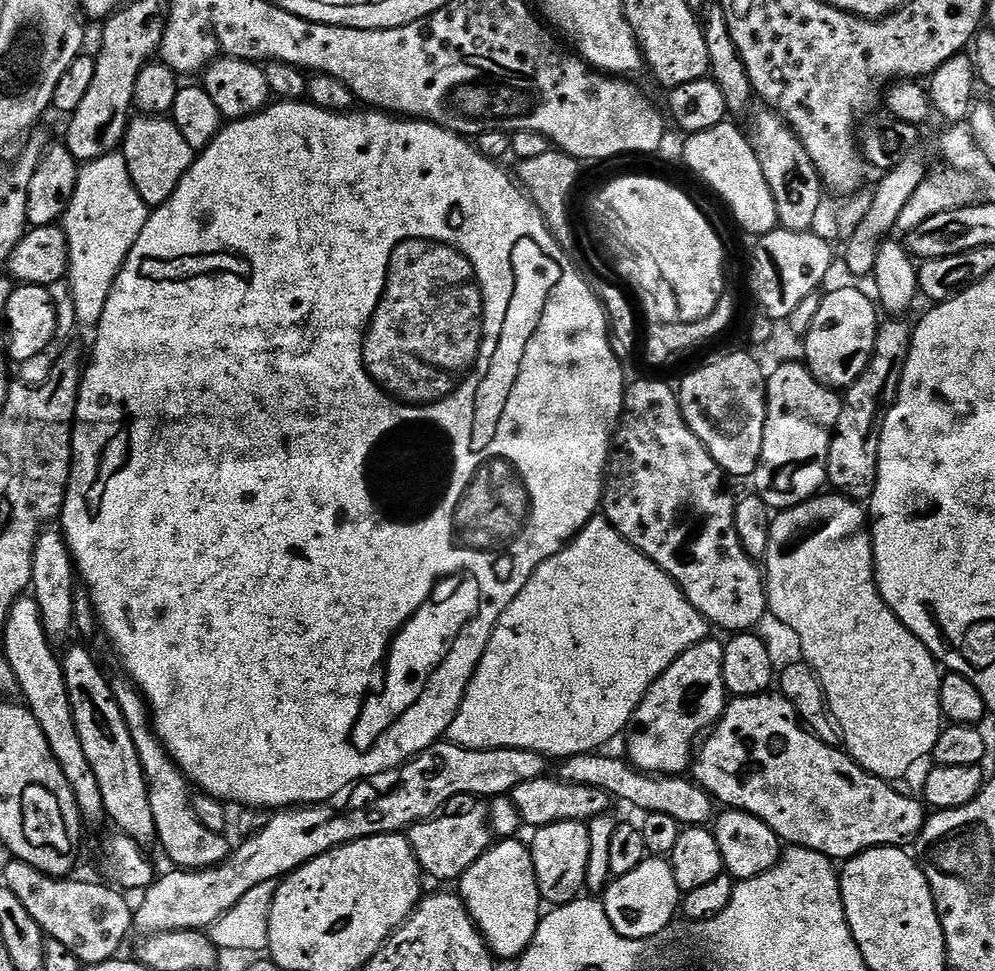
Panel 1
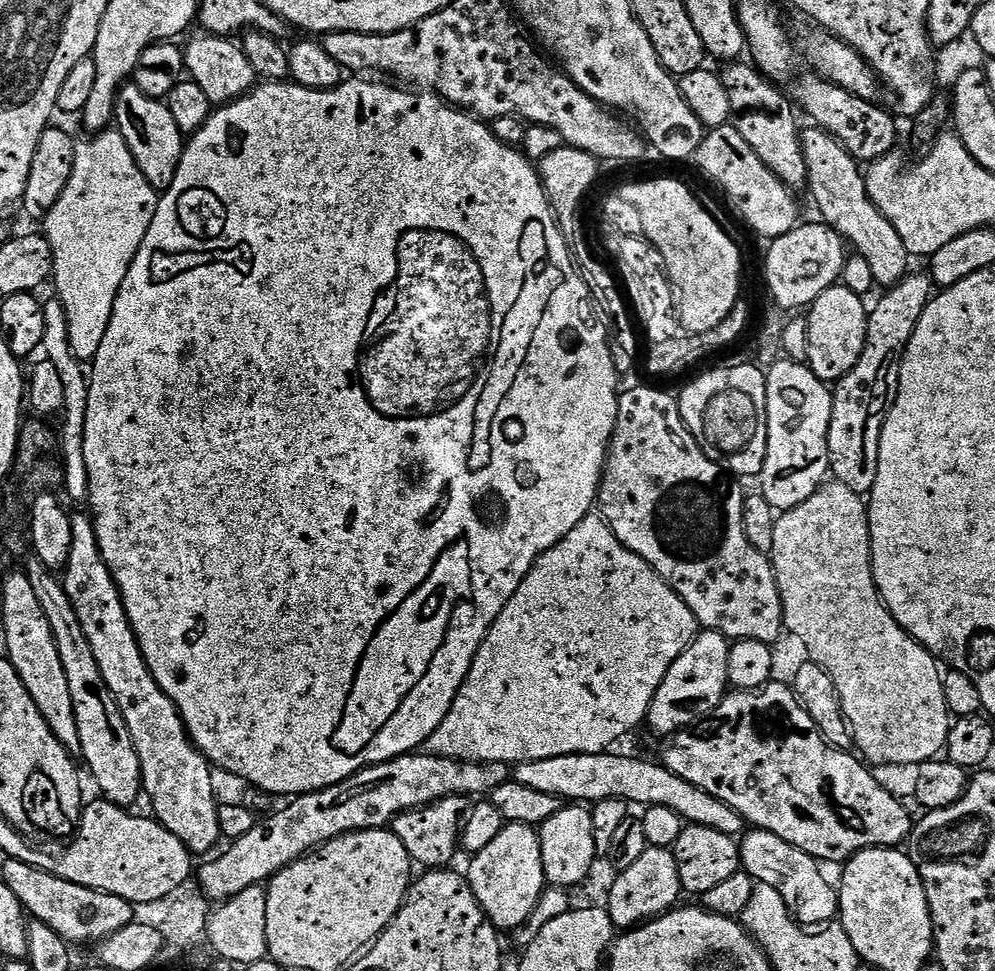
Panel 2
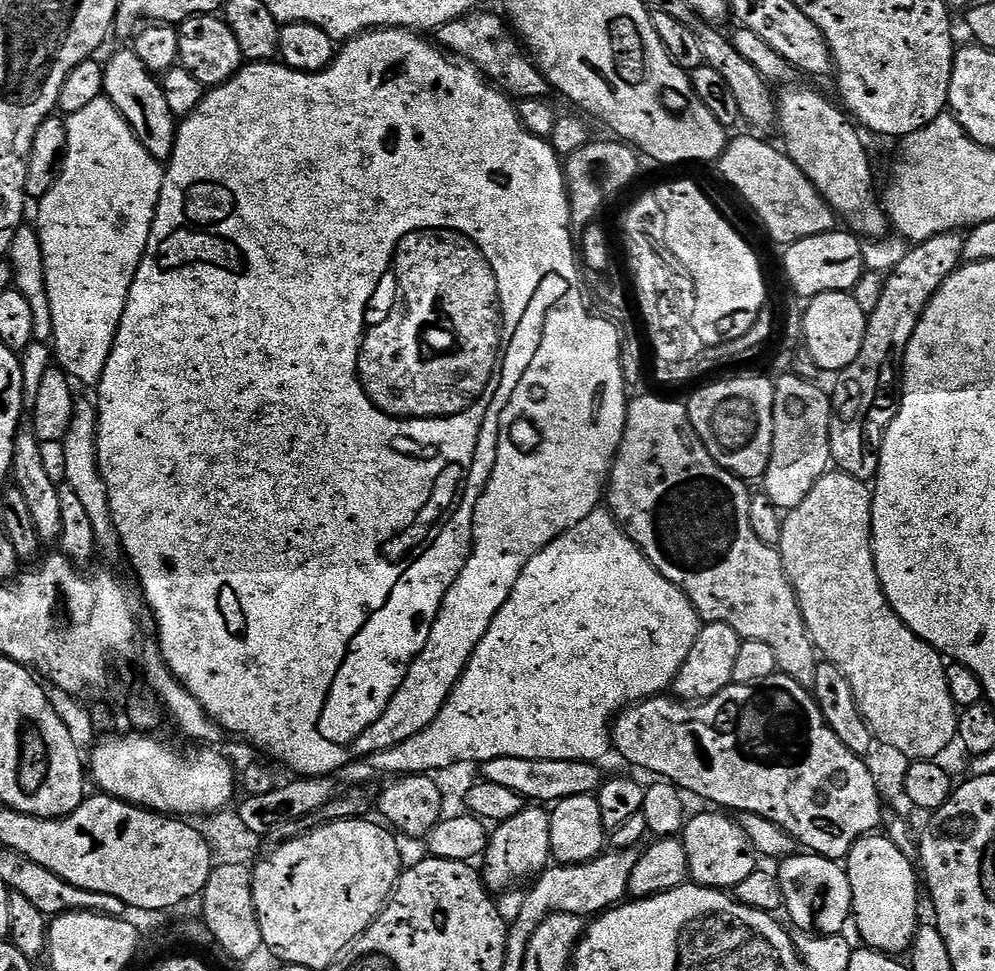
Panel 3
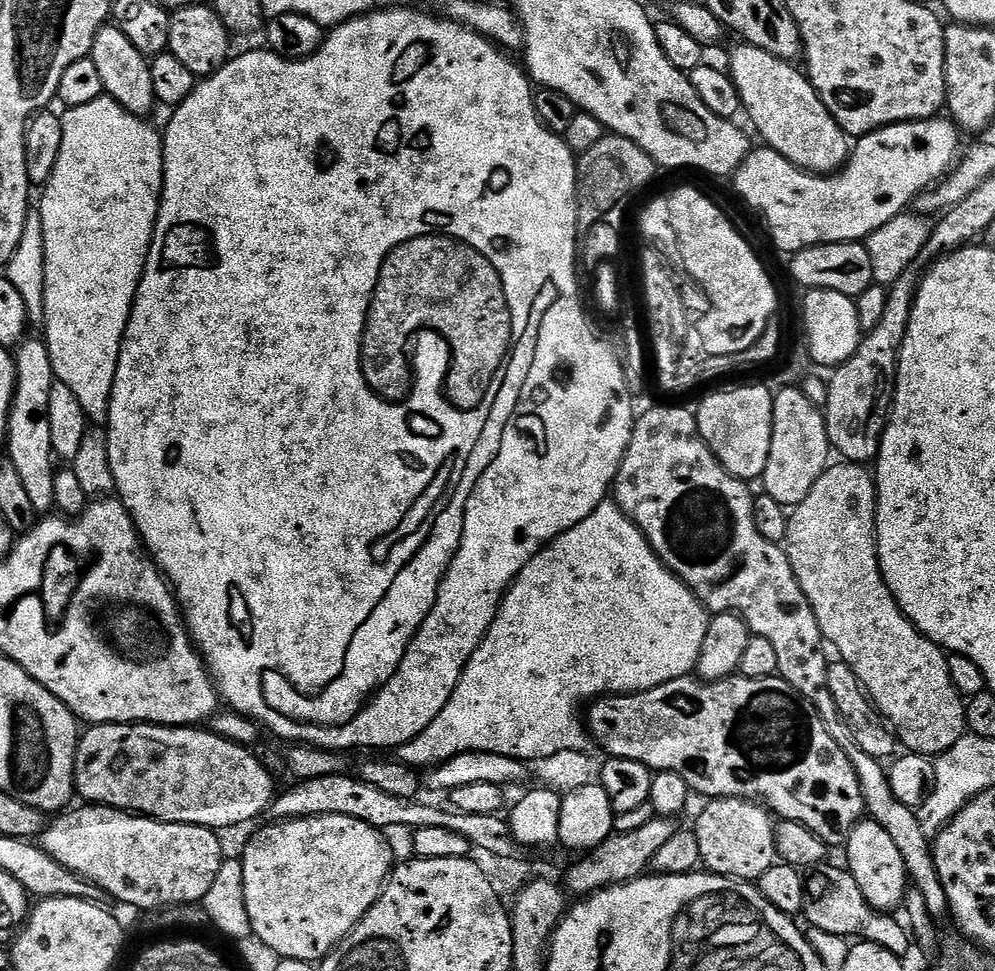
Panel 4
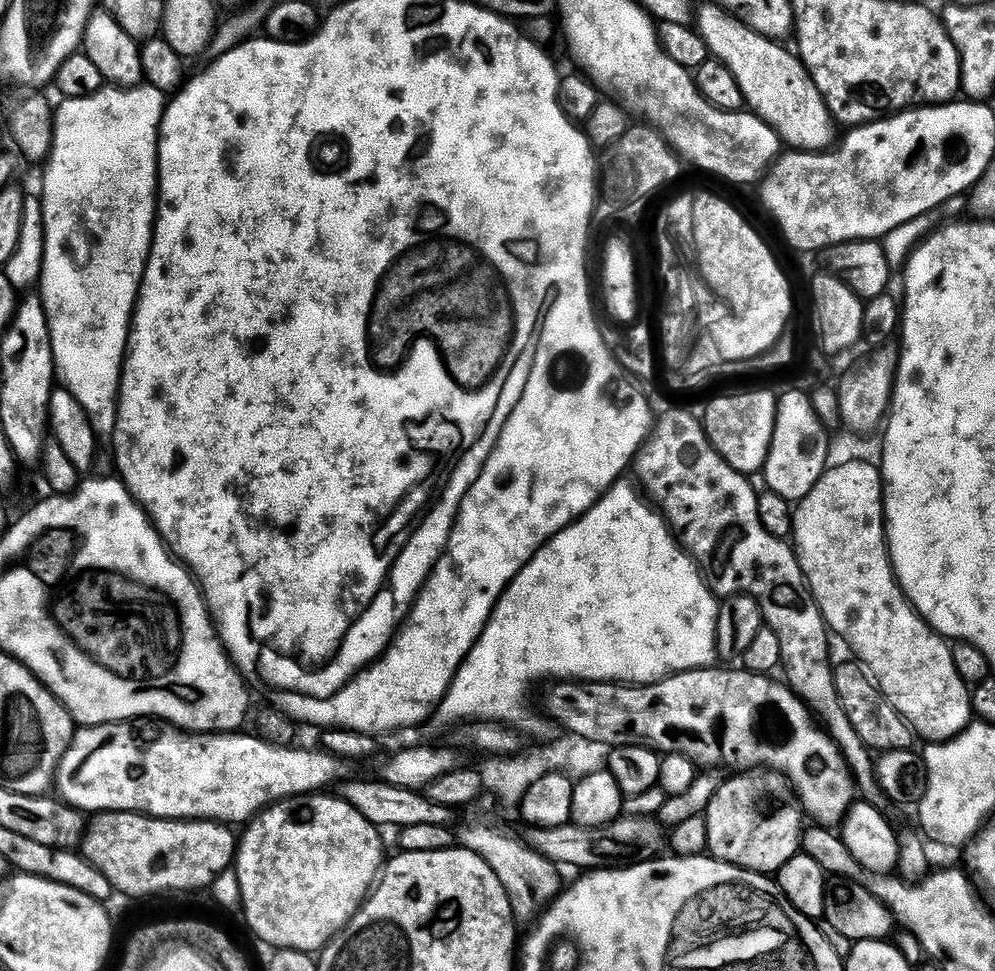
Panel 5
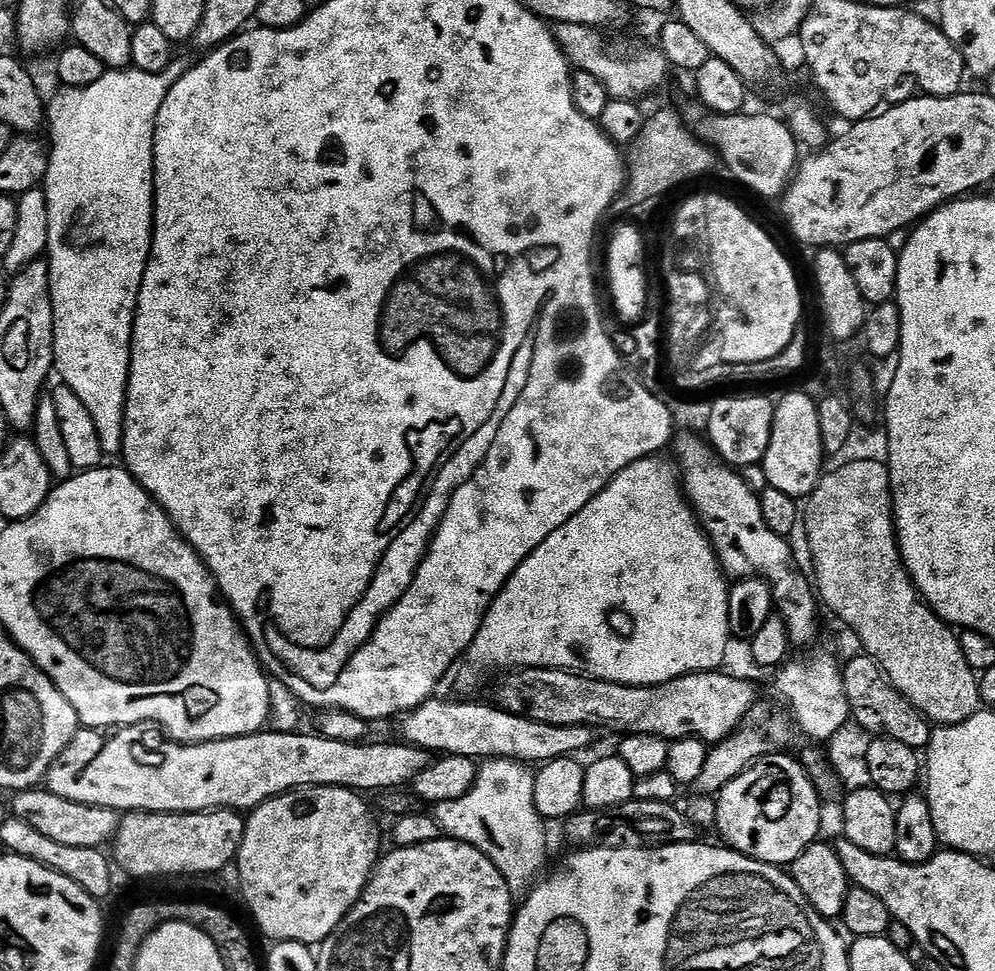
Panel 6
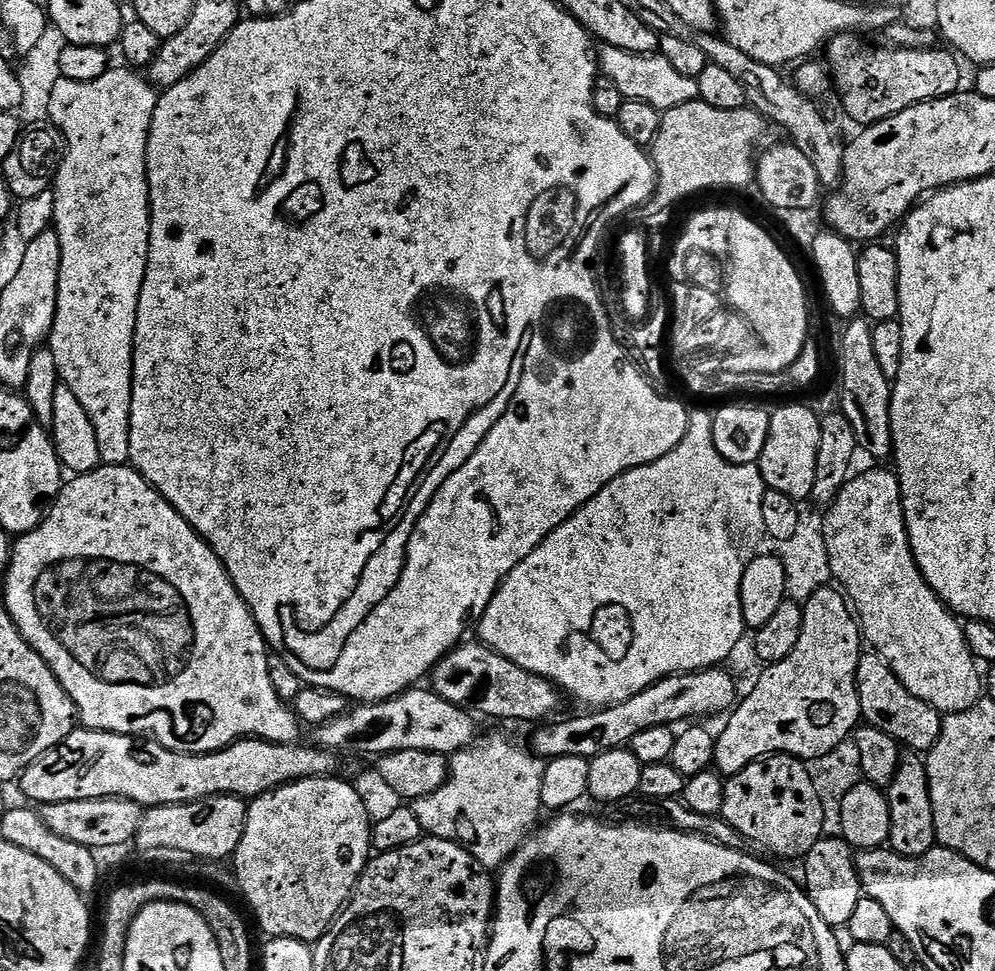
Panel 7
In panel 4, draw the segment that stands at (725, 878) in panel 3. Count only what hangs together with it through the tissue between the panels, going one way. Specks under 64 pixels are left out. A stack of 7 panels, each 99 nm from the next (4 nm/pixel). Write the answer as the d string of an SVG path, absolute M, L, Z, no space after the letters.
M721 796L707 801L700 812L694 831L698 838L700 863L716 876L731 876L733 880L756 882L777 863L776 837L774 835L774 816L763 804L742 800L739 796Z

